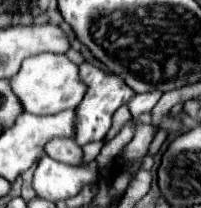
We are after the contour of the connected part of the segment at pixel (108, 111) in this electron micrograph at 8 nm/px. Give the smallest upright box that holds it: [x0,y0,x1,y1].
[76,62,134,146]

